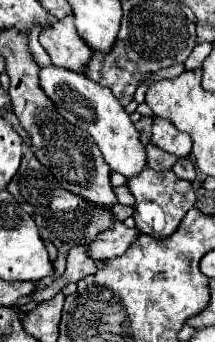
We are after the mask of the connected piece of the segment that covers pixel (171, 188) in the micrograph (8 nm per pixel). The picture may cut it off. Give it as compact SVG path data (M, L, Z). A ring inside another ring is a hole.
M145 168L139 176L129 178L127 180L129 190L135 196L135 224L143 234L149 234L153 238L167 238L171 236L179 222L183 220L183 216L195 206L197 198L195 198L195 190L191 186L191 182L177 178L171 170L163 170L163 172L155 172L151 168Z

